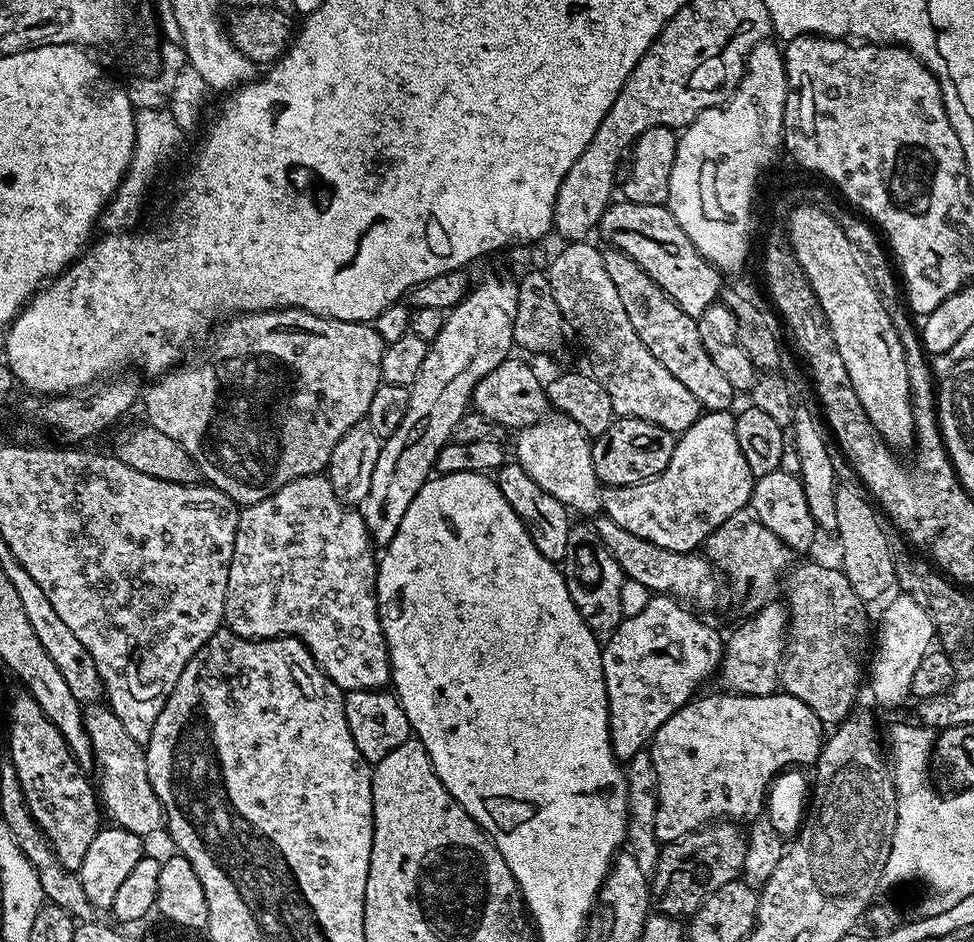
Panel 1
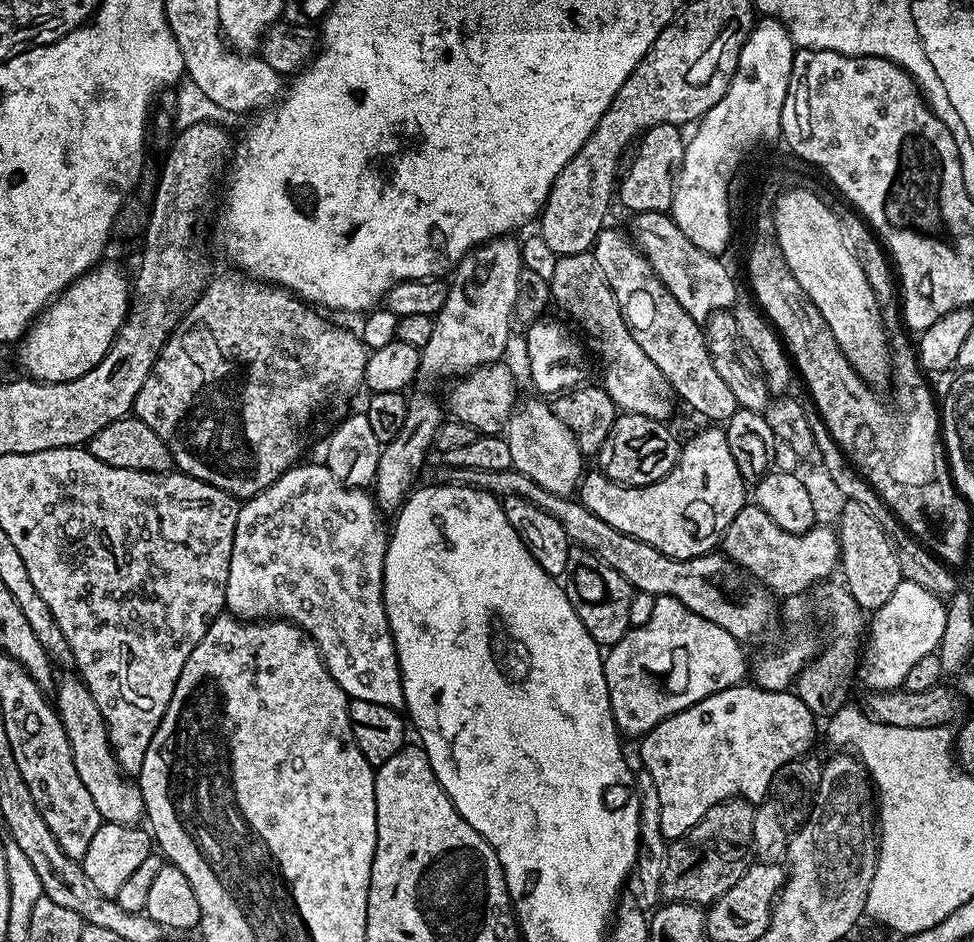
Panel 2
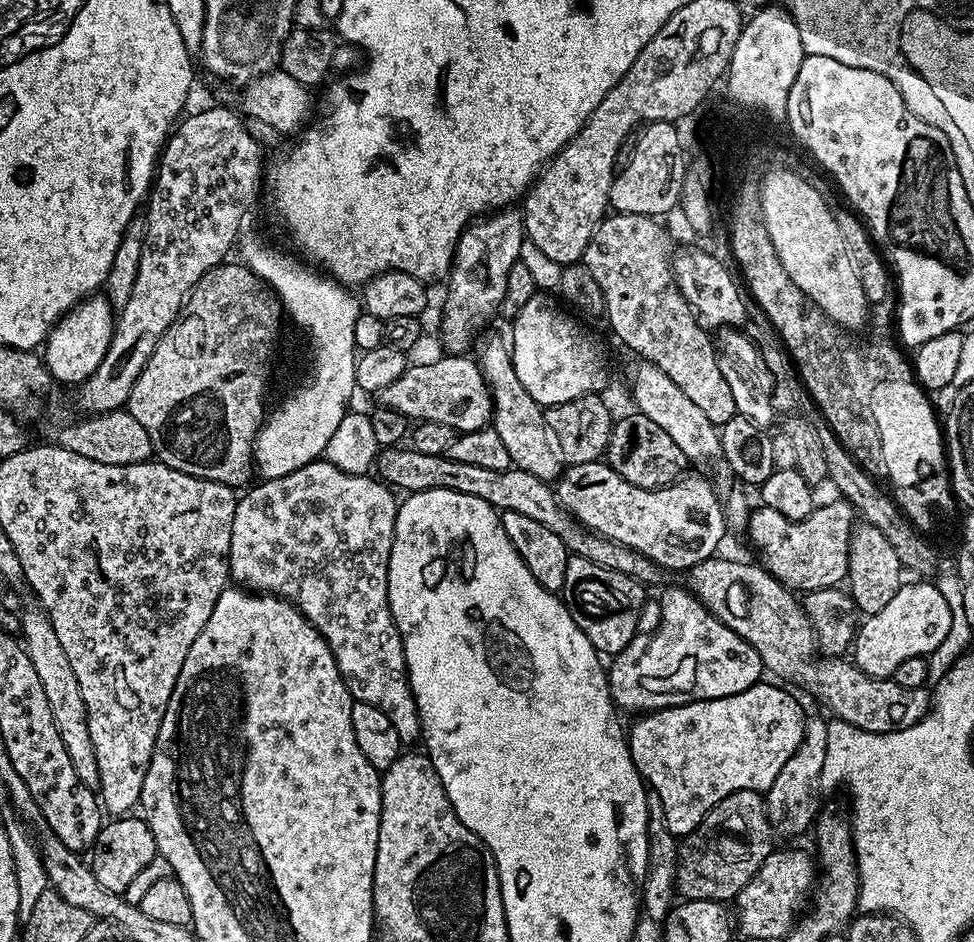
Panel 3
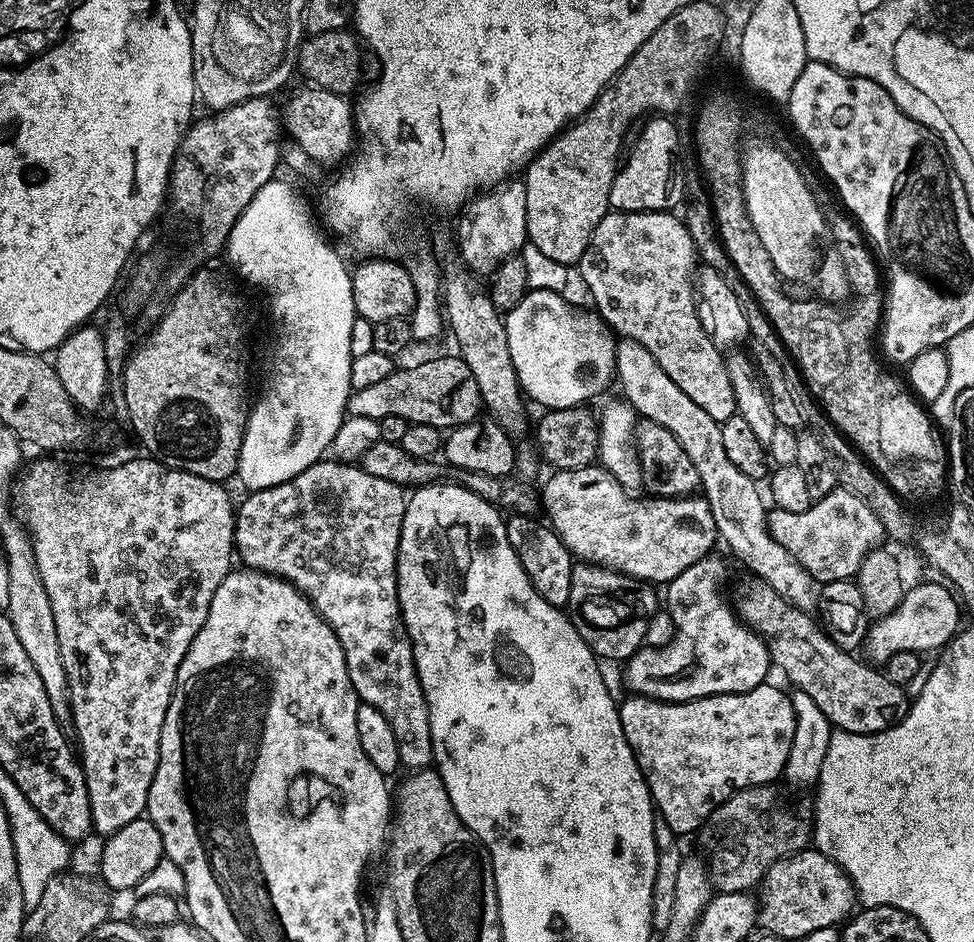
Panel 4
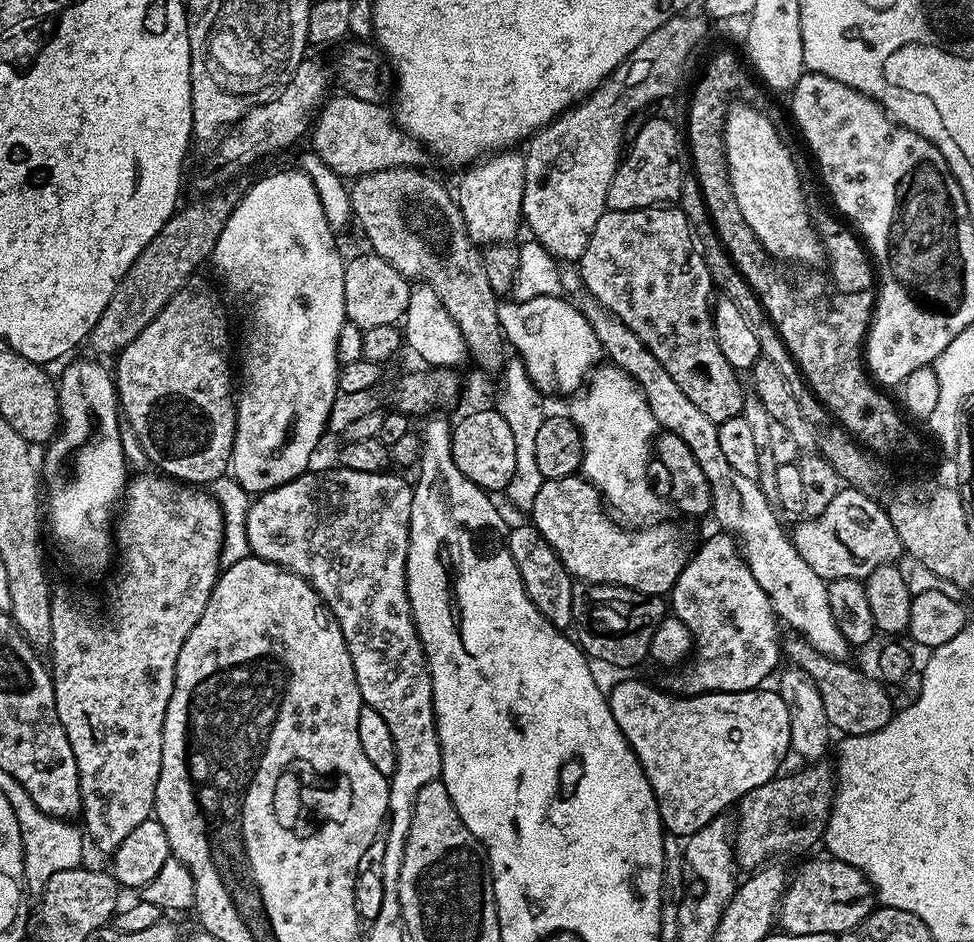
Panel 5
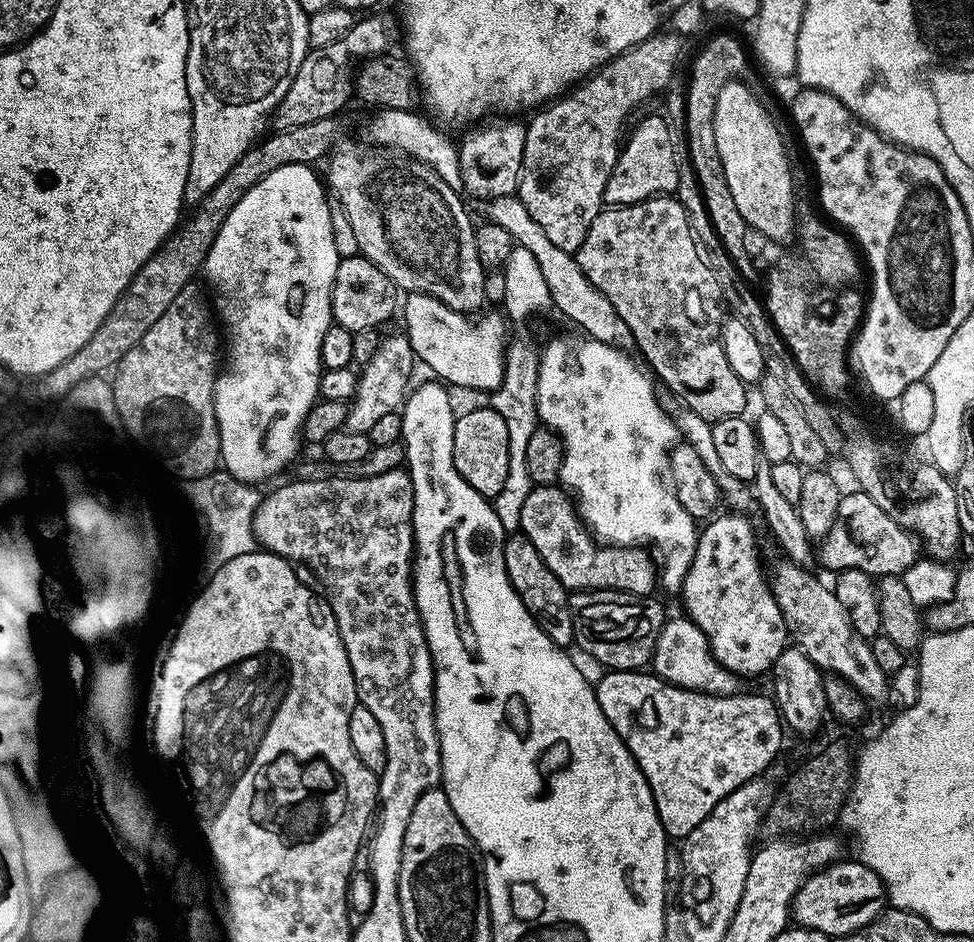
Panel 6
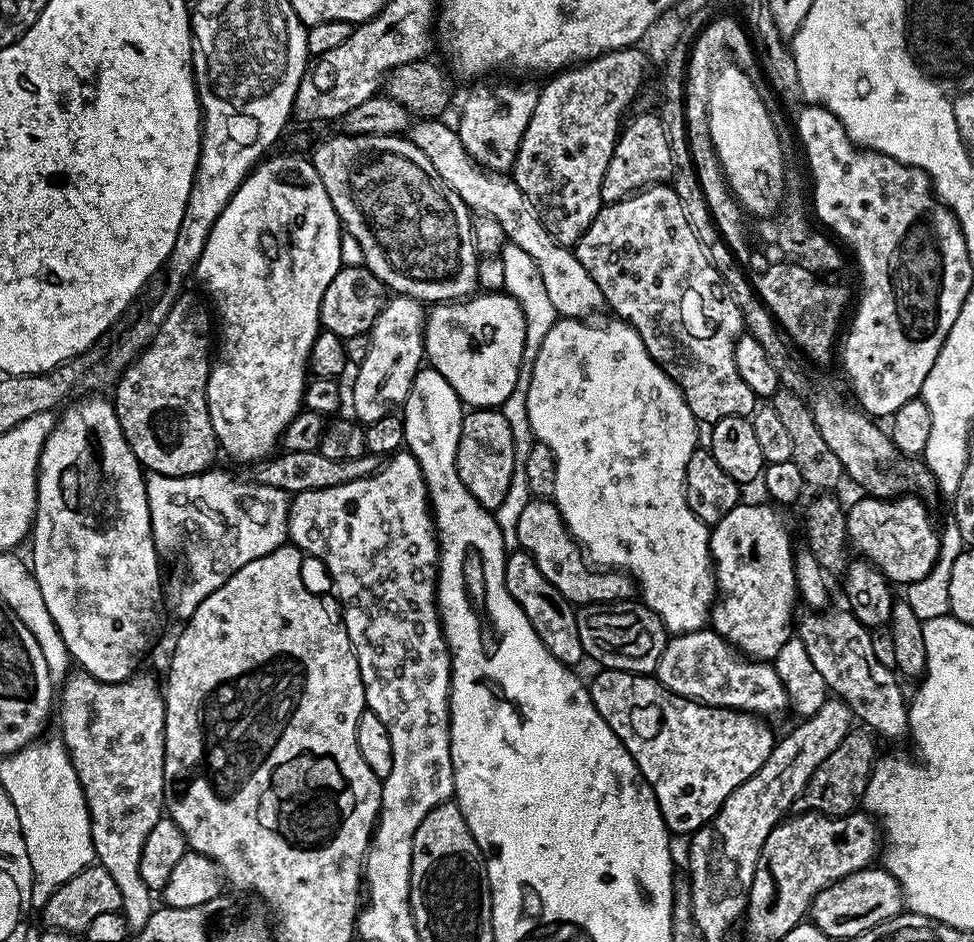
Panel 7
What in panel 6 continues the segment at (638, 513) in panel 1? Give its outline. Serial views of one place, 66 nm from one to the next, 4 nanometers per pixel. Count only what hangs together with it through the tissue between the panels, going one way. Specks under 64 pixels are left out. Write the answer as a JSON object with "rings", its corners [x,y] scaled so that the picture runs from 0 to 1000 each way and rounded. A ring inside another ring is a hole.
{"rings":[[[565,514],[546,517],[536,538],[533,564],[552,584],[552,588],[556,588],[561,601],[569,605],[569,611],[581,625],[646,628],[652,633],[669,633],[675,627],[675,596],[660,581],[614,580],[595,551],[588,528],[578,517]]]}

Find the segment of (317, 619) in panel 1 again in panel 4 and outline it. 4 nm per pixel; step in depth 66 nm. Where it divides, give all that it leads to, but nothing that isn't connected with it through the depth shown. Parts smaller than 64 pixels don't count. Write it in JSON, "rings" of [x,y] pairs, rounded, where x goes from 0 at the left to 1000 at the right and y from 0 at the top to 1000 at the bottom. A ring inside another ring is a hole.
{"rings":[[[334,486],[298,507],[298,512],[255,522],[252,528],[241,540],[240,586],[245,598],[253,603],[262,603],[264,607],[276,607],[278,611],[297,616],[322,642],[351,686],[359,724],[367,739],[373,746],[384,749],[384,754],[392,754],[392,762],[400,766],[400,775],[405,775],[409,788],[412,812],[419,817],[440,814],[445,810],[441,762],[425,707],[423,683],[411,651],[407,621],[416,519],[405,512],[396,512],[396,507],[376,503],[376,499],[364,492]]]}

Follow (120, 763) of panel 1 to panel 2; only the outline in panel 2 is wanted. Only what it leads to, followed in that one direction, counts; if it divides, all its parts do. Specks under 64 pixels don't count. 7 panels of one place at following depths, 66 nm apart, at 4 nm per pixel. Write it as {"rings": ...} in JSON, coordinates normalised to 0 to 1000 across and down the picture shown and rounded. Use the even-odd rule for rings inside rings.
{"rings":[[[72,711],[55,726],[55,751],[62,758],[62,765],[68,775],[68,783],[72,788],[72,796],[76,805],[76,813],[80,824],[92,839],[92,847],[97,847],[97,856],[101,856],[104,872],[112,875],[143,876],[149,869],[148,848],[144,842],[143,831],[136,832],[130,823],[124,820],[119,808],[119,799],[111,783],[111,773],[107,769],[105,754],[101,754],[101,745],[92,737],[90,729],[77,712]]]}

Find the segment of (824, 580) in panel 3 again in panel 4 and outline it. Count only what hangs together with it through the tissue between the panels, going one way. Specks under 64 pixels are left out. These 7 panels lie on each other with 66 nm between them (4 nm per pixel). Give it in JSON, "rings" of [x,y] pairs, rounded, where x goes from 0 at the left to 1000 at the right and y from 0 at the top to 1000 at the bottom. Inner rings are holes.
{"rings":[[[861,516],[822,544],[793,537],[787,546],[789,566],[834,610],[835,617],[847,620],[876,615],[889,591],[910,573],[906,554],[901,554],[897,541],[893,541],[885,529]]]}

